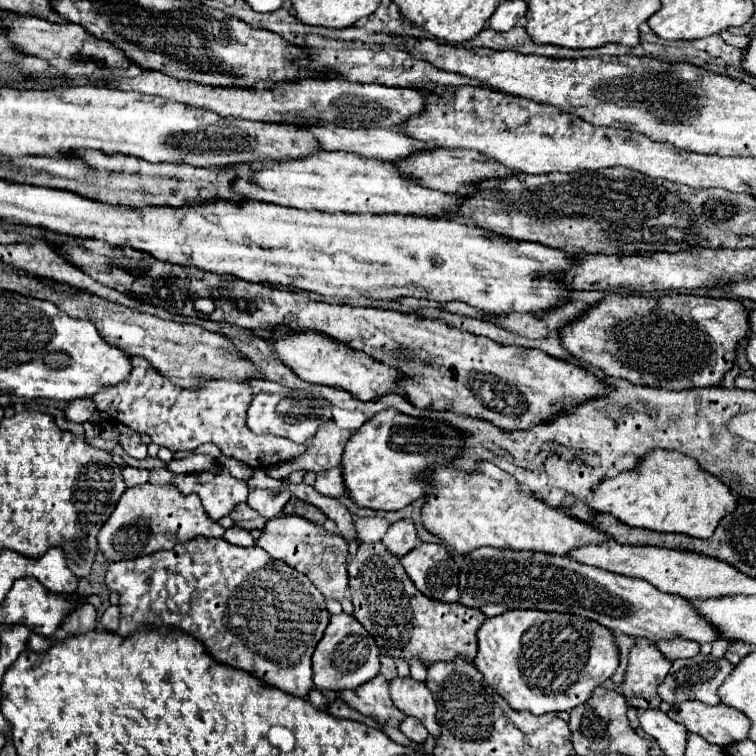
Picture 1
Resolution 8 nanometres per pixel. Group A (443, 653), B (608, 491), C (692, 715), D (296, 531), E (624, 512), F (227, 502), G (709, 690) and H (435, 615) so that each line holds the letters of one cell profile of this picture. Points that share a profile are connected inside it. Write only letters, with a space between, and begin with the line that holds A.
A H
B E
C
D
F
G

